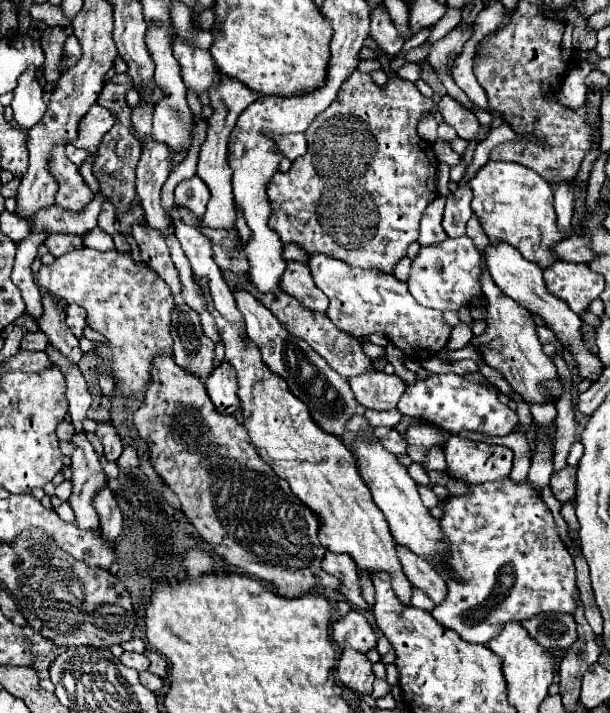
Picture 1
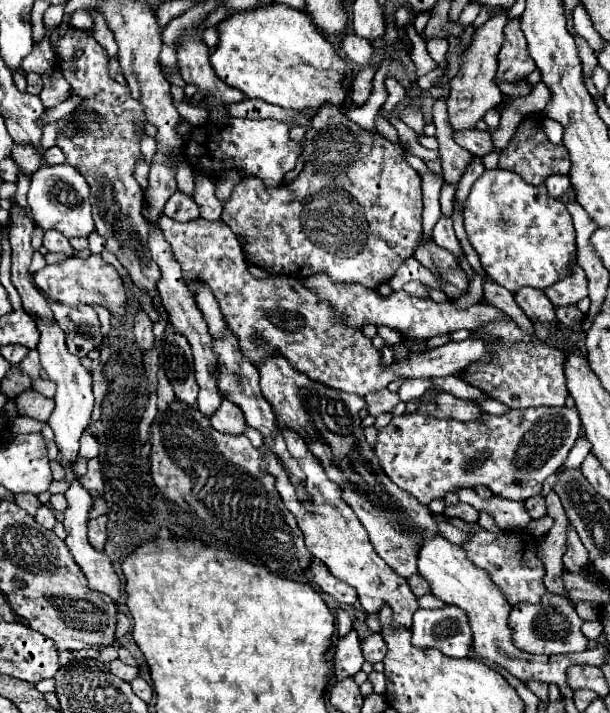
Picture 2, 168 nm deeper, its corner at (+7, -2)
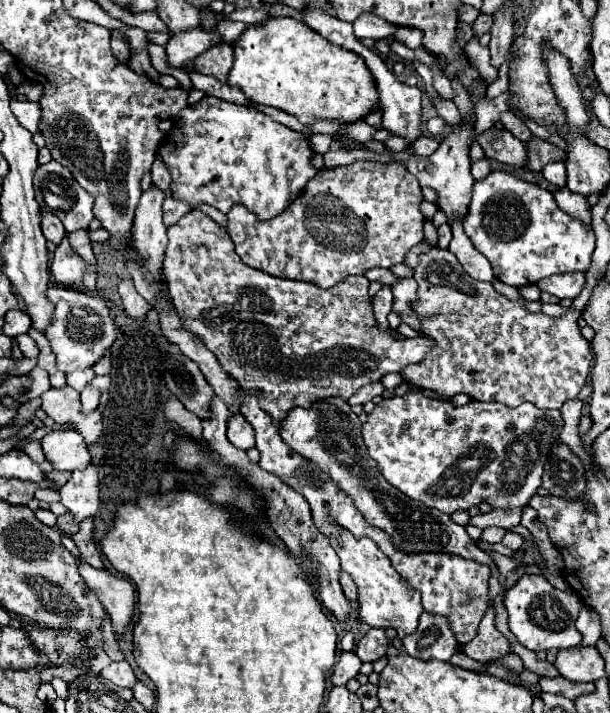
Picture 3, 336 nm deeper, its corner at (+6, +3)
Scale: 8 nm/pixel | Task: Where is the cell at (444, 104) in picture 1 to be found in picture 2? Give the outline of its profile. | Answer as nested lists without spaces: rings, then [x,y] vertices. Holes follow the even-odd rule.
[[[470,129],[470,131],[462,131],[462,133],[454,133],[454,139],[460,147],[468,149],[472,155],[476,157],[484,157],[486,153],[494,151],[494,143],[492,143],[492,135],[488,131],[478,131],[478,129]]]

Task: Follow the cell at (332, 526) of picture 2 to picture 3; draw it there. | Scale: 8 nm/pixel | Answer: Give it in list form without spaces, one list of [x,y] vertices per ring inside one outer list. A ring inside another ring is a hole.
[[[339,528],[339,538],[329,536],[337,556],[341,558],[341,570],[353,576],[353,582],[359,588],[359,618],[375,628],[393,626],[397,630],[399,640],[413,634],[419,624],[419,614],[423,612],[421,592],[409,588],[405,580],[391,566],[391,560],[377,548],[377,544],[369,538],[355,538],[349,530]]]

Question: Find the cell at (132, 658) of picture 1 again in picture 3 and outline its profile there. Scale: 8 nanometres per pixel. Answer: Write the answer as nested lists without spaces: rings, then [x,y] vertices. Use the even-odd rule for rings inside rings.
[[[121,660],[121,662],[111,662],[109,666],[105,666],[101,670],[101,676],[111,680],[115,686],[123,686],[123,688],[133,688],[133,684],[137,682],[135,674],[133,674],[133,668],[129,666],[127,660]]]

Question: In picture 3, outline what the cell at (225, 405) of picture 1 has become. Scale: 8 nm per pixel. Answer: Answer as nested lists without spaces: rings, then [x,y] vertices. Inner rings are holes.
[[[231,414],[227,424],[227,438],[241,450],[249,450],[255,446],[253,426],[241,414]]]

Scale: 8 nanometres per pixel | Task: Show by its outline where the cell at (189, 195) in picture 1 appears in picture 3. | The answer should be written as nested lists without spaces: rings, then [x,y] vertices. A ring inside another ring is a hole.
[[[167,198],[165,204],[163,204],[163,222],[165,226],[171,226],[175,224],[179,218],[183,218],[187,212],[191,212],[191,206],[181,202],[181,200],[175,200],[175,198]]]

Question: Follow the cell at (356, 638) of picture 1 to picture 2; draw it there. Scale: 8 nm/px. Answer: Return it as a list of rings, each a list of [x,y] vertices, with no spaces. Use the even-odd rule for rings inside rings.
[[[352,629],[346,637],[340,637],[336,643],[336,655],[334,655],[334,675],[342,681],[344,677],[352,677],[360,671],[364,663],[360,641],[356,631]]]

